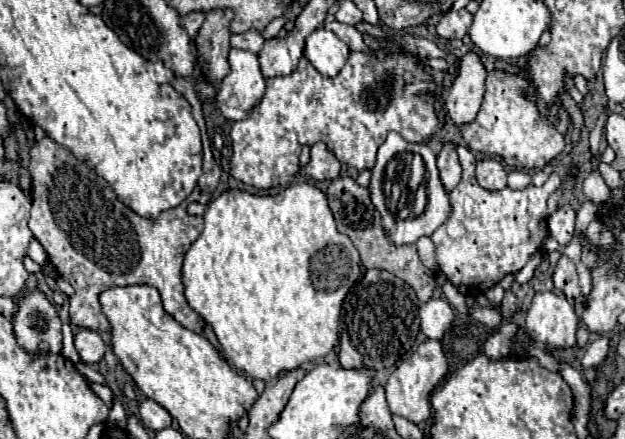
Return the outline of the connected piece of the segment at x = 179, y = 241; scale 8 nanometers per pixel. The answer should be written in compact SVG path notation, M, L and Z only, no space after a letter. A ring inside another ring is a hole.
M174 78L172 86L184 94L192 104L192 114L201 132L203 146L202 175L195 189L180 206L166 210L156 222L140 218L130 208L126 208L114 192L108 188L106 180L96 176L86 164L76 160L64 146L56 144L48 136L30 148L30 174L32 174L32 210L28 228L34 238L48 252L50 262L56 266L62 278L66 278L74 294L70 298L70 322L80 328L90 328L96 332L108 332L110 322L102 314L98 294L110 286L124 284L152 284L160 290L164 310L174 316L188 330L200 332L206 322L196 314L186 298L182 286L182 260L190 244L200 236L202 218L190 216L186 206L190 202L208 204L213 190L217 188L222 169L212 156L212 144L207 134L202 102L194 92L192 82L186 78Z

